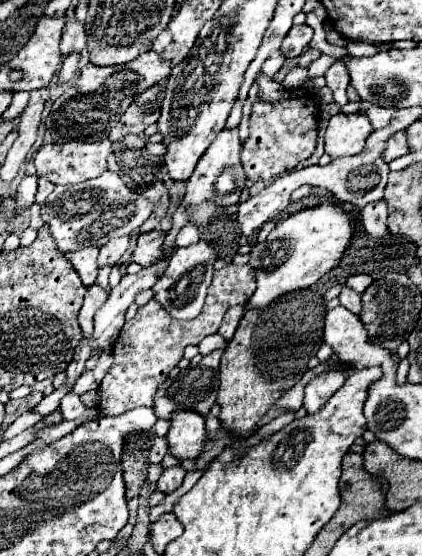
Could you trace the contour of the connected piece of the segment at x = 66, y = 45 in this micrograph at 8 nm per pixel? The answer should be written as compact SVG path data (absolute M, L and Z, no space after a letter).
M64 16L66 26L64 26L64 36L60 40L60 52L64 56L72 52L82 52L86 46L86 32L84 32L84 22L80 22L76 16Z

